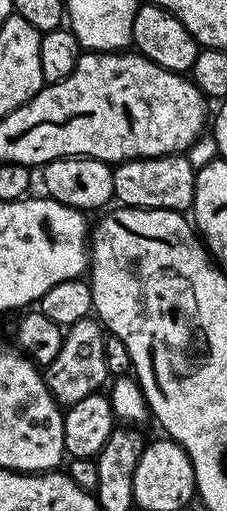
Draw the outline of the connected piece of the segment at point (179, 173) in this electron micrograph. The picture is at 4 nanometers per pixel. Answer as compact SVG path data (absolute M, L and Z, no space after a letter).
M188 155L142 156L139 160L123 160L113 168L113 200L127 208L150 208L188 213L193 206L195 178Z

